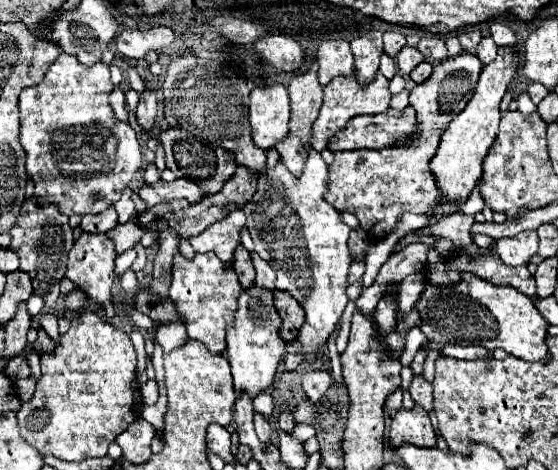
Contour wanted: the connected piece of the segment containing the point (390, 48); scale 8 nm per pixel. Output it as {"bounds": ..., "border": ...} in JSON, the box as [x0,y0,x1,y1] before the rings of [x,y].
{"bounds":[383,30,405,56],"border":[[[397,30],[385,32],[383,40],[385,40],[385,54],[389,54],[389,56],[397,56],[399,50],[405,46],[405,36]]]}

